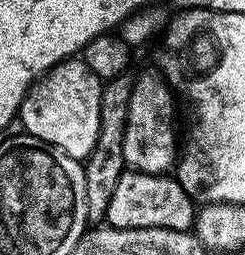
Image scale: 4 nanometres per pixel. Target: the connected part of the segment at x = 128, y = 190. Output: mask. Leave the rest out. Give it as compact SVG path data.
M126 169L115 184L111 204L107 204L105 222L126 230L127 228L171 228L192 231L195 226L198 207L187 191L180 186L176 177L169 174L148 174Z

